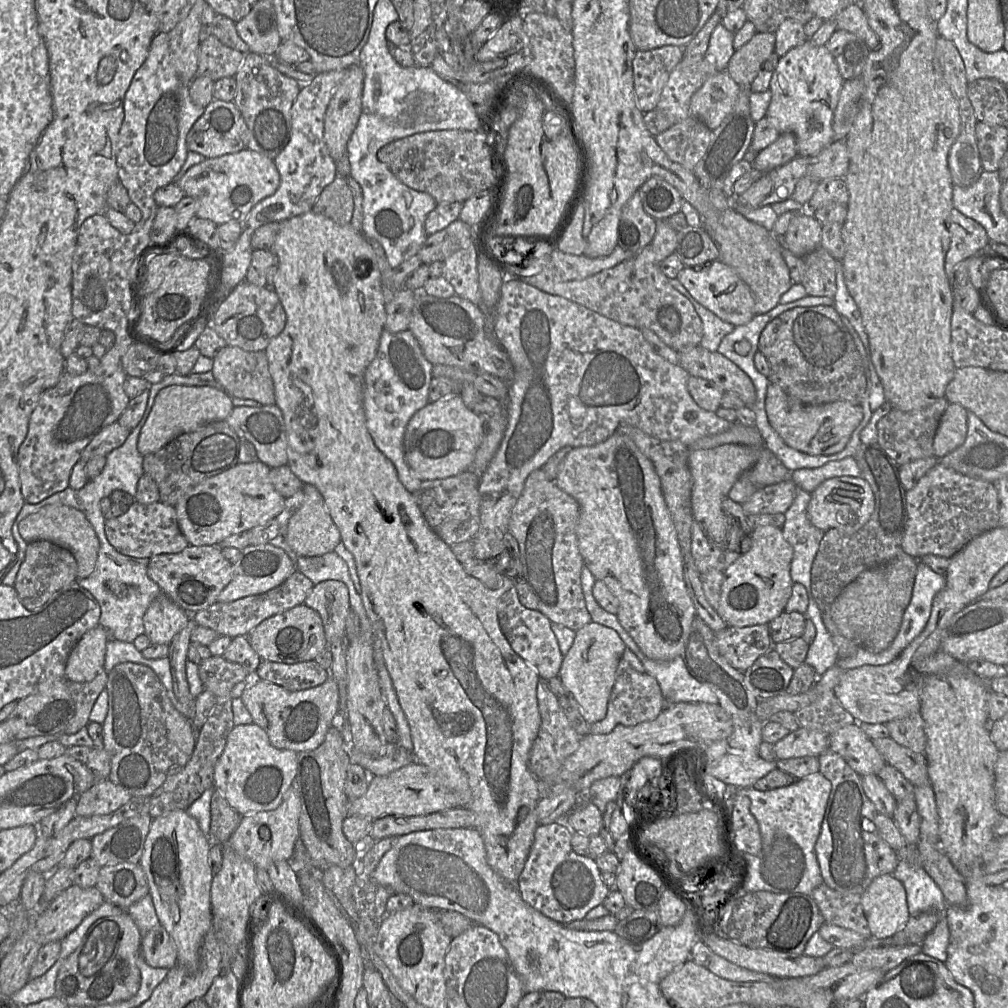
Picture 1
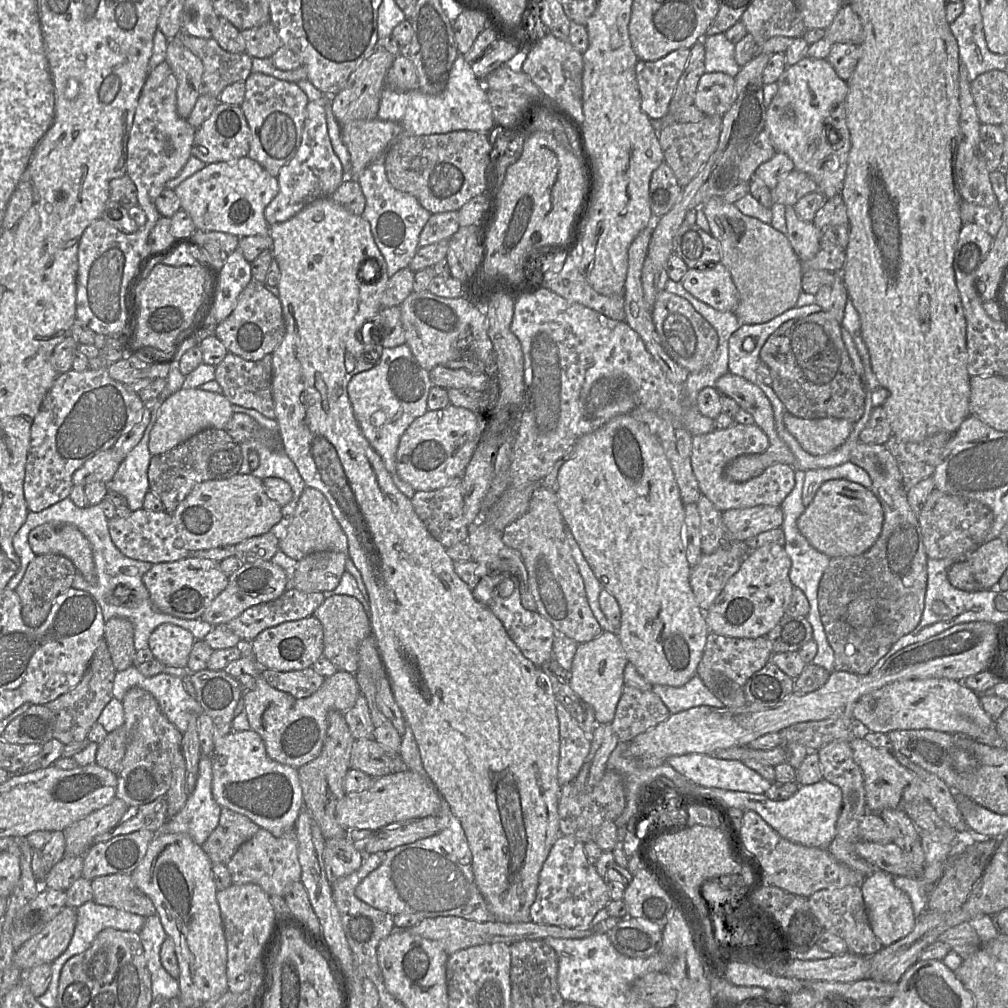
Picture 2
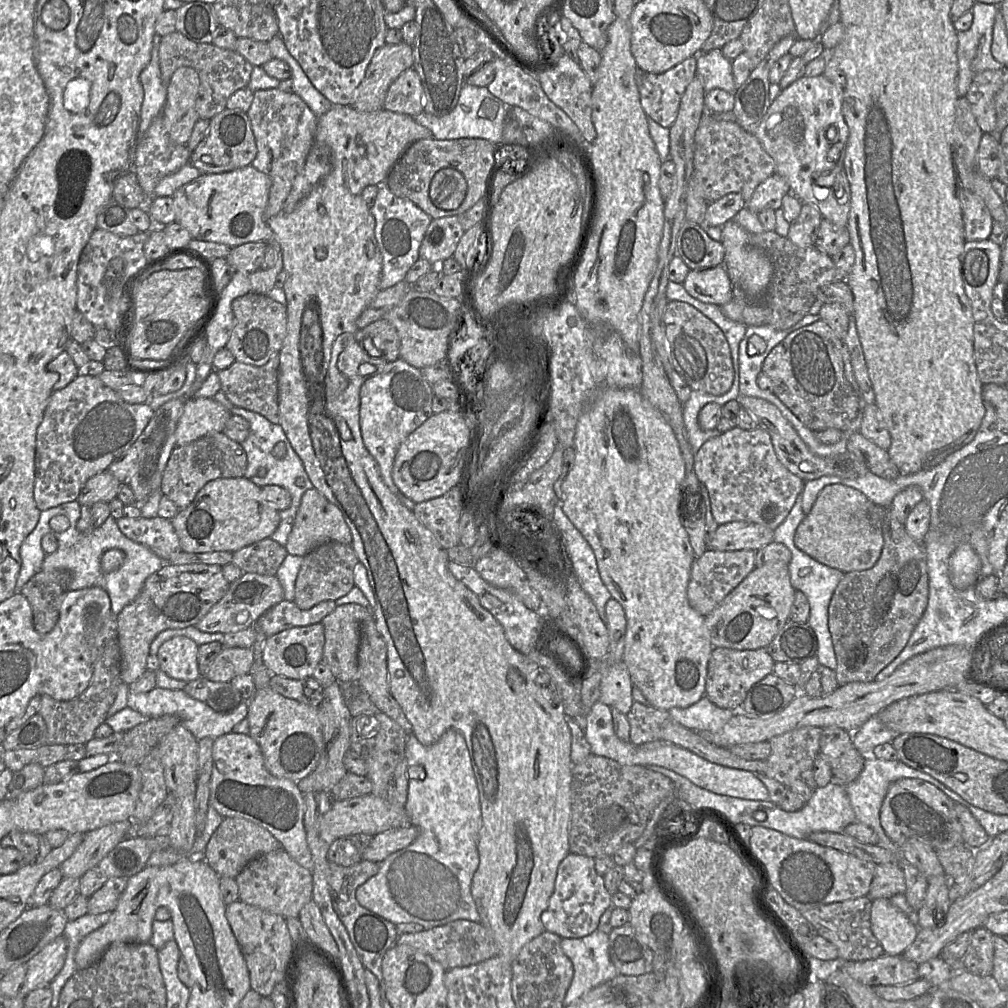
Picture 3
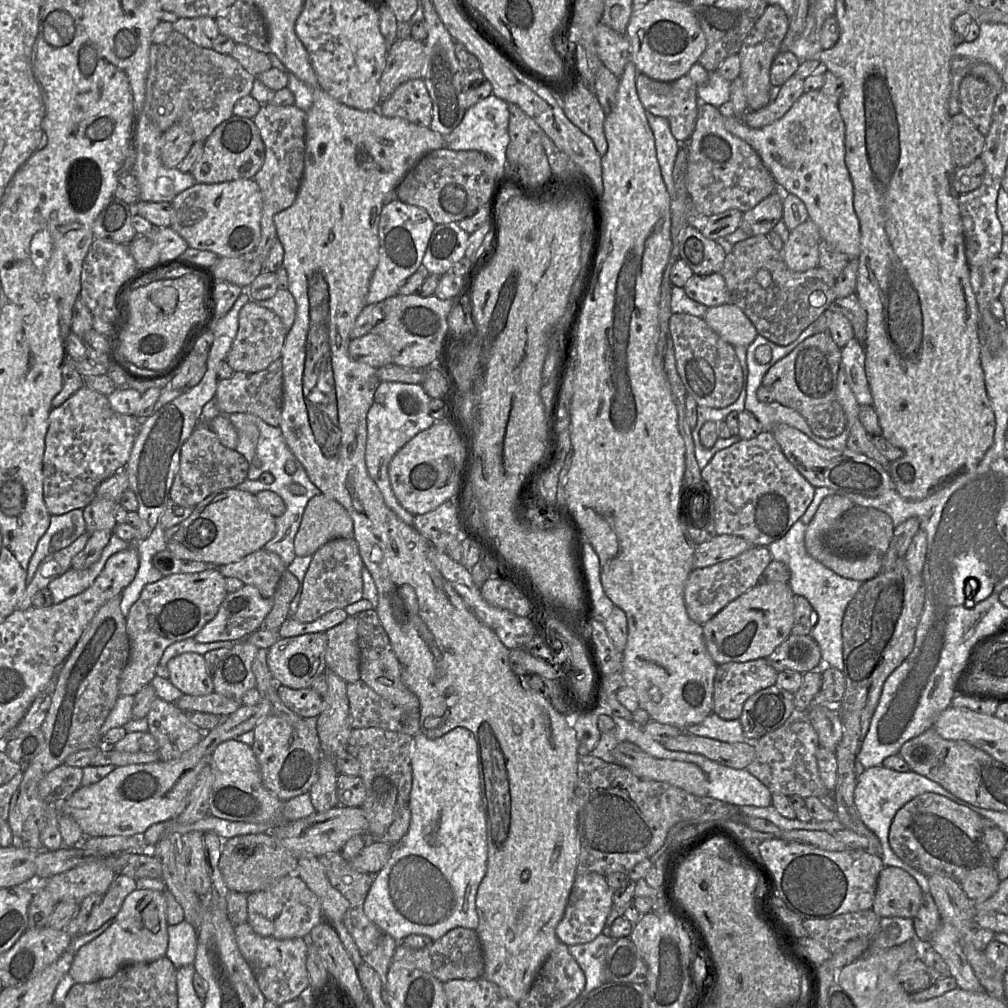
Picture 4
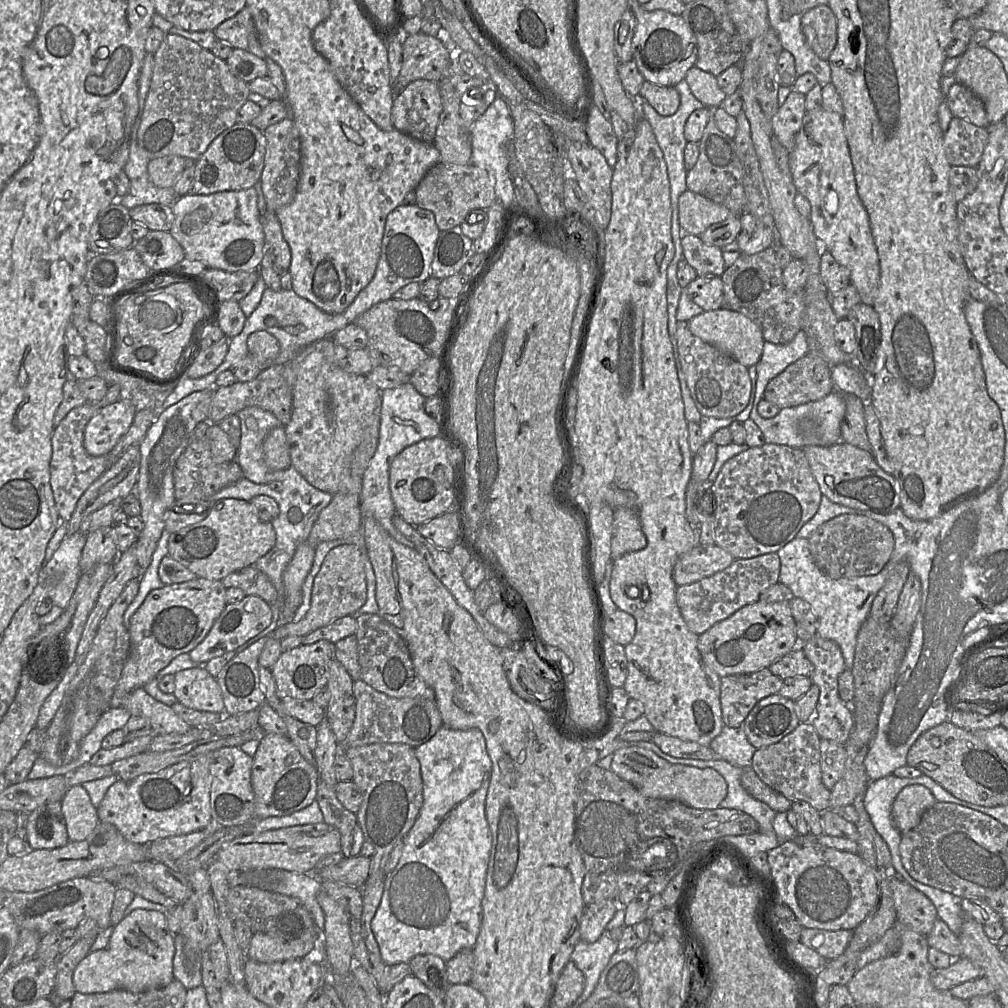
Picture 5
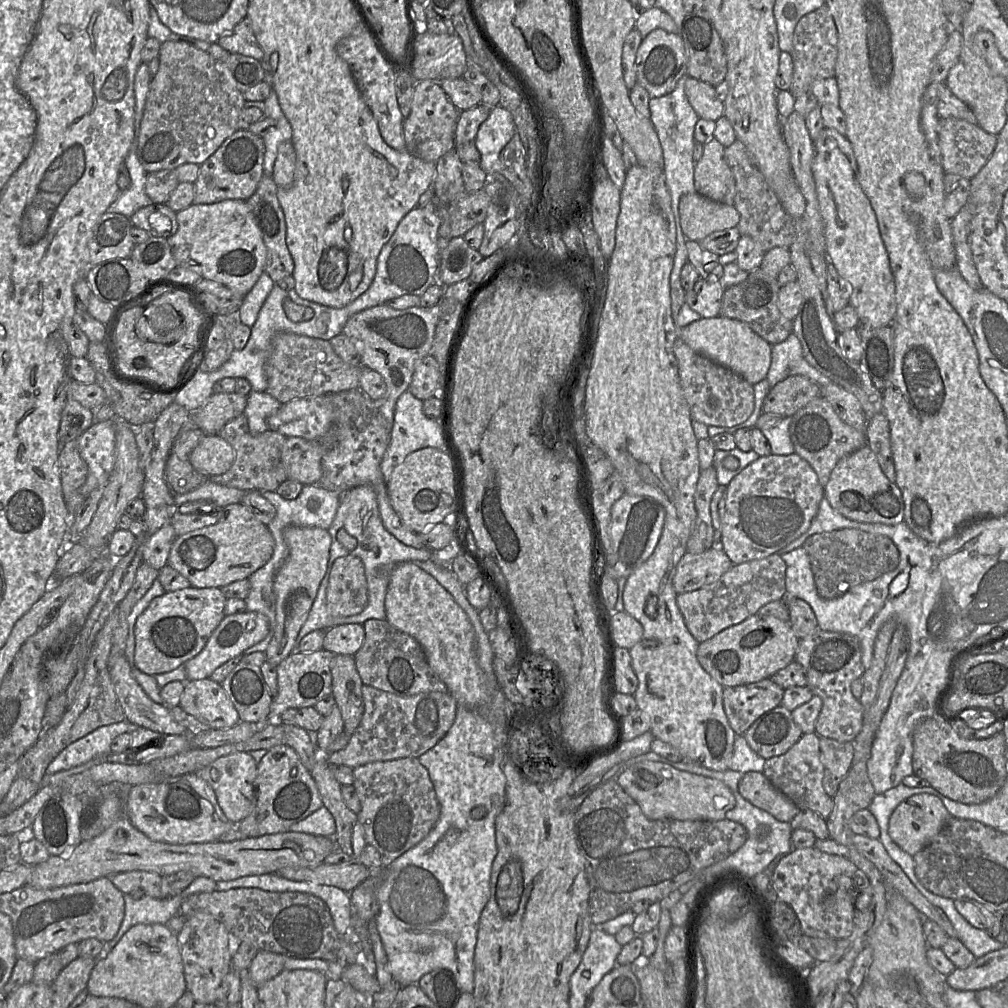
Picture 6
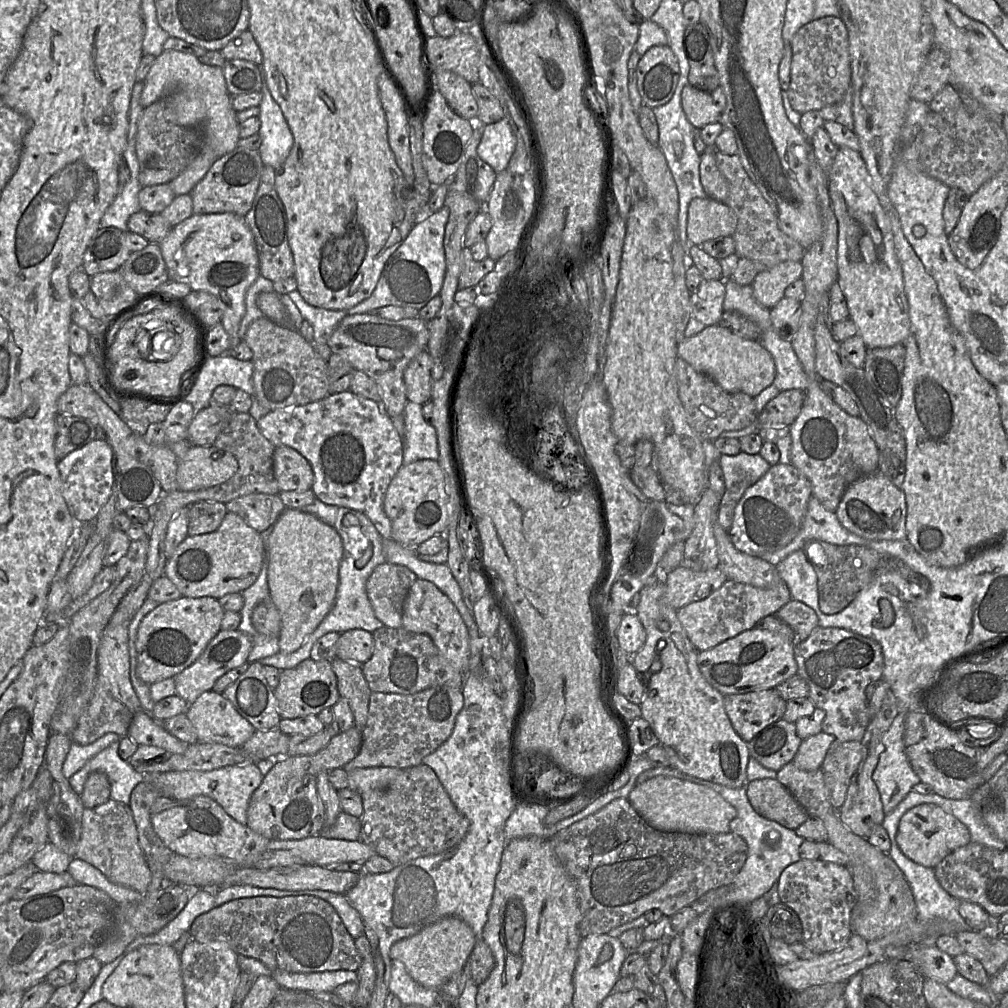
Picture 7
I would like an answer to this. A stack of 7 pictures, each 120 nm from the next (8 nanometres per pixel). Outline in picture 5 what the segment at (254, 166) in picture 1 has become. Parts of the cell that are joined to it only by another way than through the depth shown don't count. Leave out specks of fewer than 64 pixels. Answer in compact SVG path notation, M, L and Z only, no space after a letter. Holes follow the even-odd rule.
M255 187L208 195L188 193L178 197L171 207L174 221L169 232L183 248L187 259L227 272L258 270L266 241Z

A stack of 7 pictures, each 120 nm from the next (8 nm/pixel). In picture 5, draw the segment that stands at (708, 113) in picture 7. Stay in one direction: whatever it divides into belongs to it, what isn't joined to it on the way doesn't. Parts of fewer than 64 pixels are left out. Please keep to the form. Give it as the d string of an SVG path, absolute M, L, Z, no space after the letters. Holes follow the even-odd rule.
M696 66L688 70L685 81L694 97L703 104L704 108L719 108L727 97L719 88L716 77Z

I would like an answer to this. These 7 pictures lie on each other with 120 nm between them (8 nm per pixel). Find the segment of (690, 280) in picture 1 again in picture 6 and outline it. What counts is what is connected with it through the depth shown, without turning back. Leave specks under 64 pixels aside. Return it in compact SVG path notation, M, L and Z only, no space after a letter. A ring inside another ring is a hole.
M700 278L686 292L686 302L689 307L703 318L713 318L720 315L724 288L720 281Z

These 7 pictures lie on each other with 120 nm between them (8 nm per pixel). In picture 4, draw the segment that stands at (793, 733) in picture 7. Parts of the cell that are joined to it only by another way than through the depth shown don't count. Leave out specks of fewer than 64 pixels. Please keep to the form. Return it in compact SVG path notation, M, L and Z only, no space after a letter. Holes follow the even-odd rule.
M775 684L749 697L739 720L746 739L754 742L789 722L794 711L794 694Z

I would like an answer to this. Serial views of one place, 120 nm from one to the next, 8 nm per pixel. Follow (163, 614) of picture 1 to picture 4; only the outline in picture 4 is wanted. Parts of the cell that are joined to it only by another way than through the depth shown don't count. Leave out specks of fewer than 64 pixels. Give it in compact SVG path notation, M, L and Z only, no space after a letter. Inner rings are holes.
M186 652L170 659L166 667L168 680L182 694L203 696L214 692L212 675L203 655Z

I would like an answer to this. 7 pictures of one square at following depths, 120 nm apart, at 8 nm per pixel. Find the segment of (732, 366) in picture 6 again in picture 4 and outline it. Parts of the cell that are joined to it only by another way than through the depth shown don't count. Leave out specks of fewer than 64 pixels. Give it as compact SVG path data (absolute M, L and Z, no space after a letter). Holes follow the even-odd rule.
M728 302L708 308L702 318L713 331L733 347L747 348L758 335L756 327L747 315L739 307Z

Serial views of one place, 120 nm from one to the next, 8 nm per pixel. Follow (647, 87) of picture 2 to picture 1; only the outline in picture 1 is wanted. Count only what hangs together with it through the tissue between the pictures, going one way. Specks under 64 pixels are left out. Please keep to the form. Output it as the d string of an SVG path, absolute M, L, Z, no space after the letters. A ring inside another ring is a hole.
M662 46L648 51L637 50L633 59L633 84L638 108L643 112L656 109L661 93L684 49Z

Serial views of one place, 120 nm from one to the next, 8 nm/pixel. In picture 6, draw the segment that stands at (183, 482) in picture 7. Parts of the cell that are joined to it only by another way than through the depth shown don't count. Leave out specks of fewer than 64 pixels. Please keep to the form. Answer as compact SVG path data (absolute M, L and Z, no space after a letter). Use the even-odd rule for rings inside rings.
M204 435L190 454L193 468L206 477L227 472L235 459L231 445L220 435Z

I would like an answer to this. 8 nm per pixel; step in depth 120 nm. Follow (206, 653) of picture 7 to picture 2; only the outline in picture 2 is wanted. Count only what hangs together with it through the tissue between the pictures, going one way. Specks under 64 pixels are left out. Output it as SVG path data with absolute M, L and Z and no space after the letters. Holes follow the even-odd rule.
M272 560L242 563L240 568L228 578L227 587L211 602L200 617L213 627L228 623L254 605L277 599L288 589L289 581L284 569Z

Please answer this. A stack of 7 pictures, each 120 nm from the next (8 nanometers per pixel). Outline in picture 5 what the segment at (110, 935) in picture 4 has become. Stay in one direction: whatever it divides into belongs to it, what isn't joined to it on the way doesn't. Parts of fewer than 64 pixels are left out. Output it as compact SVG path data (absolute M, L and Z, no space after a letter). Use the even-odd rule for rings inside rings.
M136 909L114 926L105 948L91 951L81 960L73 972L73 984L76 992L84 994L114 990L142 993L163 987L175 979L174 954L174 934L170 931L164 914L155 910Z

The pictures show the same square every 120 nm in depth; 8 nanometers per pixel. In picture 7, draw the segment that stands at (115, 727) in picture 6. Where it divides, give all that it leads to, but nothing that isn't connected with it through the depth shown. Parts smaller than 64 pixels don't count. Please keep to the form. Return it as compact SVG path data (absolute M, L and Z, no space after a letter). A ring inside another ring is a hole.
M110 732L90 744L72 743L62 765L64 777L68 780L92 757L120 739L118 734Z

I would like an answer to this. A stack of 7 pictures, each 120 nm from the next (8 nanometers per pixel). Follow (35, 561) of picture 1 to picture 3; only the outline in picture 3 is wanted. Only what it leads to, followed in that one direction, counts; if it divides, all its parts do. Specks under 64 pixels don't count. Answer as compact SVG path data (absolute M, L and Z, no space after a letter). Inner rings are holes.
M41 569L18 590L31 606L37 632L49 632L56 625L59 606L71 580L72 573L67 569Z

